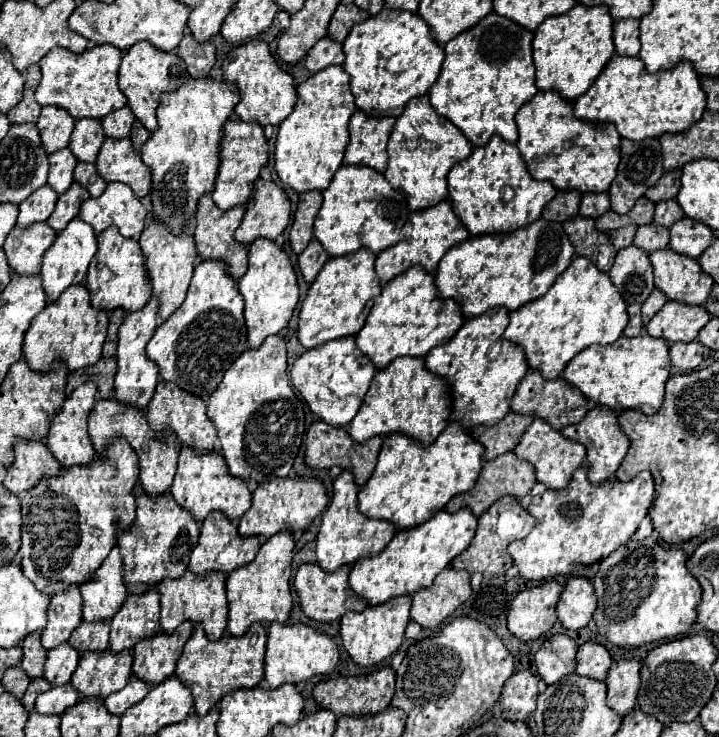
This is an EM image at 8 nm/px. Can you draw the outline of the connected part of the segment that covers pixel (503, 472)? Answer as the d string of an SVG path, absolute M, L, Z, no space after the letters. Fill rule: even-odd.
M506 452L506 454L502 454L502 456L498 456L498 458L490 460L490 462L484 462L482 472L480 472L474 488L472 488L470 492L466 492L466 494L454 496L454 498L450 500L450 504L446 506L446 510L452 514L452 512L458 512L460 508L470 508L472 514L480 518L480 516L482 516L496 500L500 500L502 496L512 496L512 498L516 498L516 500L522 500L522 498L532 490L534 484L536 484L536 476L534 476L532 464L528 464L528 462L524 462L524 460L518 460L518 458L514 456L514 452Z

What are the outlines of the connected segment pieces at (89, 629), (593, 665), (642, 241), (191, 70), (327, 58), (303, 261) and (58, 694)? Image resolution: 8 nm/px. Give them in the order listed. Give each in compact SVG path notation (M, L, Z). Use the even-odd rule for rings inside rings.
M82 622L70 636L68 644L76 648L76 652L82 656L84 652L102 652L108 648L108 636L110 636L110 624L106 622Z
M586 642L578 648L576 656L576 674L594 678L594 680L606 680L608 668L612 664L610 652L596 642Z
M654 224L640 226L636 230L636 238L634 238L634 246L642 248L646 254L652 254L656 250L666 248L668 242L670 242L668 228L660 228L660 226L654 226Z
M186 34L178 46L178 56L186 62L186 70L192 78L206 78L216 64L216 48L208 42L196 42Z
M326 36L326 38L318 40L318 44L306 54L304 66L306 66L306 70L310 70L314 74L328 66L340 66L342 62L344 62L342 46Z
M312 240L312 244L308 244L308 248L298 256L298 268L308 284L312 284L316 280L318 272L326 264L326 260L328 260L328 254L324 252L322 244L318 244L318 240Z
M64 684L64 686L56 686L40 694L36 698L36 712L60 716L66 708L74 706L76 702L78 702L78 692L72 688L72 684Z

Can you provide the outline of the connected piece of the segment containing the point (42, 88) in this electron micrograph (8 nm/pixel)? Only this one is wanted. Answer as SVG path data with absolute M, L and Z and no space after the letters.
M94 46L84 54L72 54L66 48L52 48L44 60L40 60L42 80L36 88L36 102L40 106L64 108L74 120L94 118L102 120L110 112L126 106L126 98L118 88L118 66L122 52L114 46Z

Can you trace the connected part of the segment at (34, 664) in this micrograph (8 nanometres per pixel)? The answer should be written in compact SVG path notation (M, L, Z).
M32 634L22 642L22 670L28 674L28 678L40 678L46 662L46 650L40 644L40 634Z

